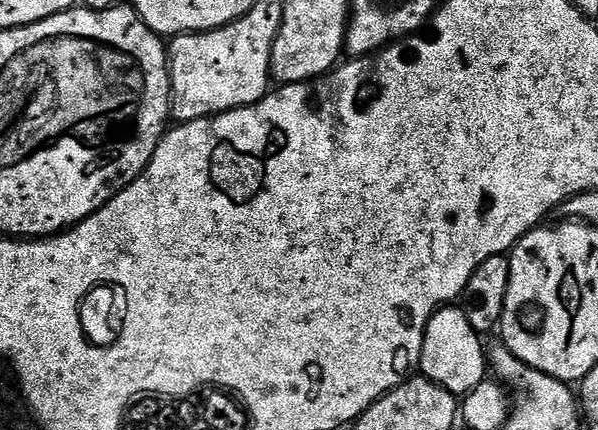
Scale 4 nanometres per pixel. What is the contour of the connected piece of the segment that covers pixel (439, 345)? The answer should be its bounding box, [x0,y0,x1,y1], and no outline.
[419,305,487,397]

